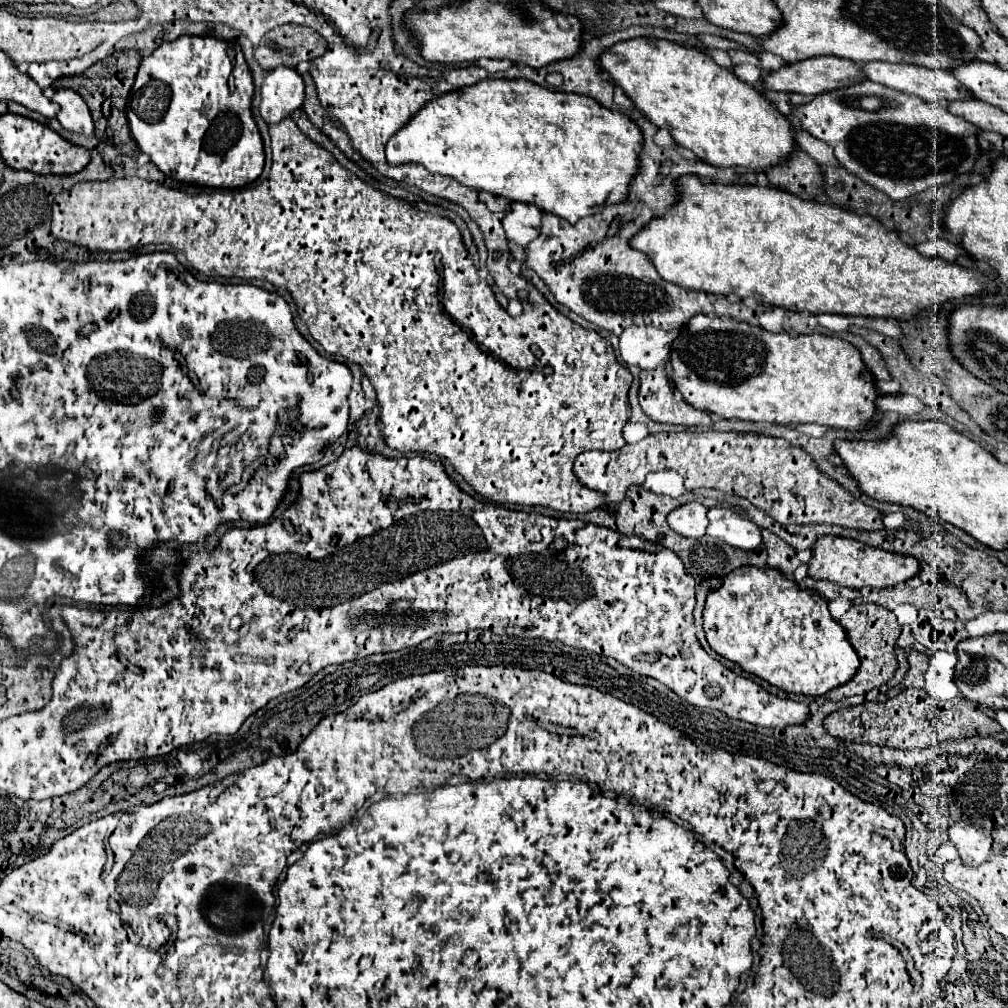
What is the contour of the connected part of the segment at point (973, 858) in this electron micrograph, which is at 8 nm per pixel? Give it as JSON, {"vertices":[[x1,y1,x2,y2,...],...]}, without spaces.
{"vertices":[[958,821,948,831,950,841,958,847,962,863,966,867,982,865,992,851,992,837,966,821]]}

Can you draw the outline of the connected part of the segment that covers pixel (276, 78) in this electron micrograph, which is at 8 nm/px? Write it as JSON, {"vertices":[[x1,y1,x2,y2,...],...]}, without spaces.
{"vertices":[[276,67,266,73,260,95,262,119,268,125,280,123,302,105,304,81,292,67]]}

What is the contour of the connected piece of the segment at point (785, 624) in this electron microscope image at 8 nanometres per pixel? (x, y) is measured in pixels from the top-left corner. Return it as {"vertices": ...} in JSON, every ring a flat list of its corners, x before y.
{"vertices":[[740,567,738,571,732,571,724,579,722,587,708,595,702,621,706,639,718,655,738,663,744,671,770,681,774,687,784,689,786,693,806,697,824,695,830,689,854,679,860,667,860,659,852,649,842,625,830,617,828,603,820,595,800,589,776,569]]}

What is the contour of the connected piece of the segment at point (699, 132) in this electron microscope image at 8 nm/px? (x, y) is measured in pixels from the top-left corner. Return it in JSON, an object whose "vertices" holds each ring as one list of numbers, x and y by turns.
{"vertices":[[636,37,606,49,598,63,650,123,666,129,676,145,688,147,706,163,766,171,786,159,796,145,788,121,768,99,694,47]]}

